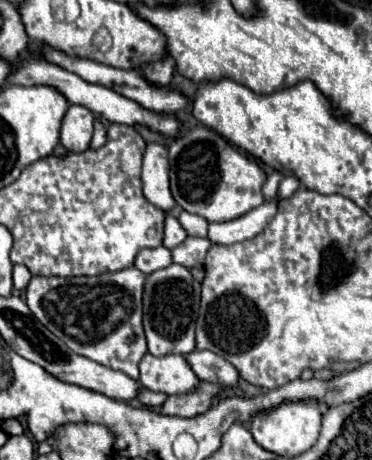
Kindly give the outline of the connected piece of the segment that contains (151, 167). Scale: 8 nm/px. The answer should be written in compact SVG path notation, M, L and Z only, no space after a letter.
M156 142L146 146L144 160L142 160L142 184L144 196L156 208L170 212L176 206L176 200L170 192L168 180L168 148Z

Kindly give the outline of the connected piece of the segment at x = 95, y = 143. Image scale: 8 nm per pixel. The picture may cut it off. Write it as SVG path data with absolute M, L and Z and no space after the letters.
M96 118L94 120L94 138L92 138L90 146L92 148L100 148L102 144L106 144L106 140L108 140L108 124L104 120Z

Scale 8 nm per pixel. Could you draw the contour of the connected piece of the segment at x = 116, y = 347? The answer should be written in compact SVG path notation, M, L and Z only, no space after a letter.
M126 268L104 276L32 276L26 288L26 304L32 314L76 354L86 356L112 370L122 370L138 378L138 362L146 354L142 330L142 288L144 274L138 268Z

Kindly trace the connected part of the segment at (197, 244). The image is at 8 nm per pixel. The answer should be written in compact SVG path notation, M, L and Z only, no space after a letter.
M186 238L180 246L172 250L172 260L186 268L200 268L206 252L212 248L210 238Z

